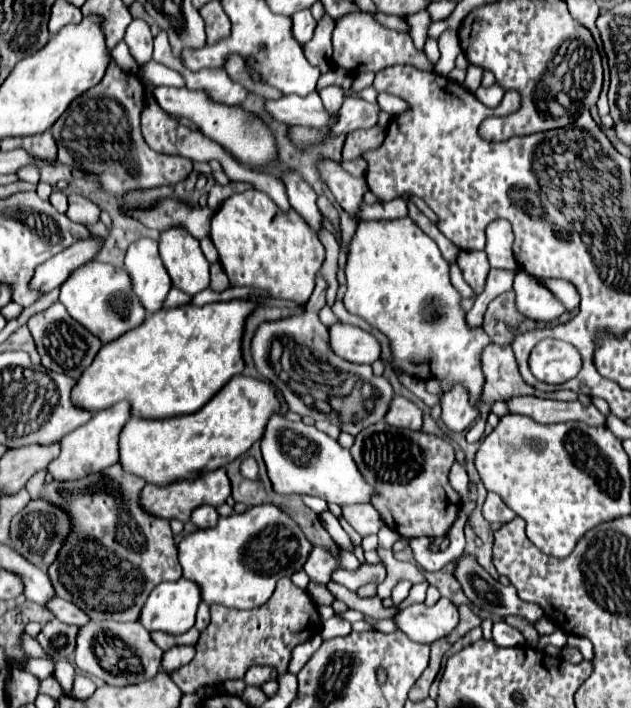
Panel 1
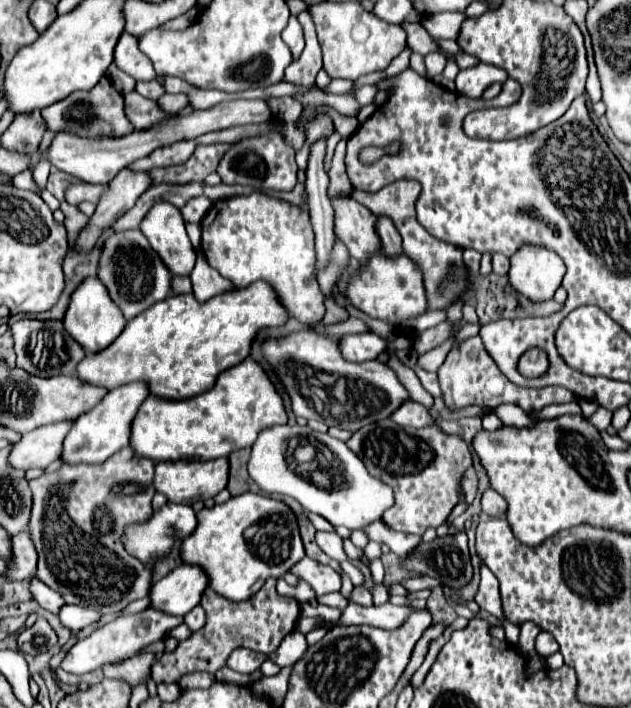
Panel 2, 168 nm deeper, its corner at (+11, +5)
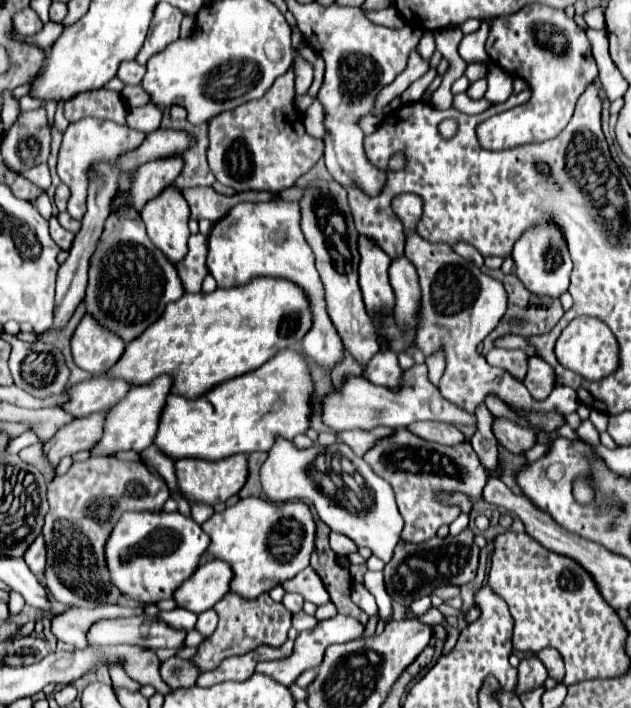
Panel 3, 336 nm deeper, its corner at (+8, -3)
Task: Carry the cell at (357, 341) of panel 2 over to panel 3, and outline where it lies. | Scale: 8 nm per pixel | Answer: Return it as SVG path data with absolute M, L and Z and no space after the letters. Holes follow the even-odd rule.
M379 350L365 366L365 376L373 384L379 386L399 386L401 378L401 368L397 364L397 354L393 350Z

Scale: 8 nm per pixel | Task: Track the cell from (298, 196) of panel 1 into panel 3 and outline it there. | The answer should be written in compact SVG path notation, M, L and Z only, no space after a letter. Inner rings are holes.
M289 70L279 76L271 90L261 100L245 102L235 110L223 112L209 122L209 150L207 160L215 178L235 188L245 190L273 190L291 188L321 156L323 142L311 138L303 128L303 116L293 106L295 78Z

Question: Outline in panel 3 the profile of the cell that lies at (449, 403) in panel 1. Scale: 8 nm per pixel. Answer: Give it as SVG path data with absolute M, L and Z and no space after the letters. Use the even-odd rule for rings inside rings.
M399 194L399 198L393 198L391 208L395 210L395 214L399 214L403 230L407 230L405 256L417 268L421 284L416 344L425 357L439 348L447 354L447 368L439 382L443 398L455 402L455 406L463 406L463 410L467 410L469 414L473 414L477 406L483 404L491 394L495 394L509 406L523 406L523 410L555 410L563 416L575 412L579 406L575 390L567 386L557 386L543 402L539 402L531 398L531 394L527 394L527 388L509 372L493 368L485 362L485 358L477 352L477 346L499 324L501 316L507 310L507 294L503 284L483 274L475 264L467 262L465 258L459 258L459 254L455 254L451 246L431 244L415 234L415 226L423 212L423 200L419 200L417 194Z

